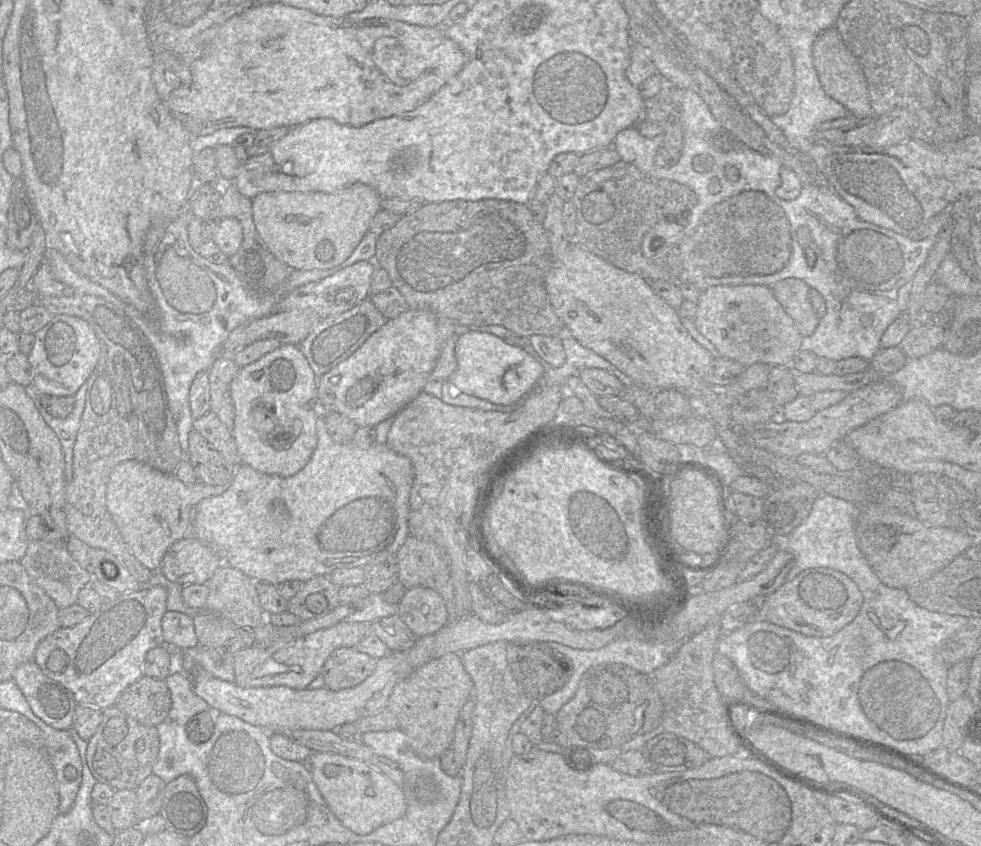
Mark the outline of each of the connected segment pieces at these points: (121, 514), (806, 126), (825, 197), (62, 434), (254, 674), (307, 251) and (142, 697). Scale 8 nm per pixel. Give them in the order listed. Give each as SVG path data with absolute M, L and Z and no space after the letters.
M138 460L116 465L106 489L106 506L123 540L136 559L151 571L158 571L167 549L190 533L196 505L204 498L220 495L231 483L187 485L174 473L163 473Z
M780 28L792 53L794 63L794 95L788 111L770 117L787 138L790 146L802 153L809 153L815 143L815 133L820 130L846 127L857 119L841 103L830 97L823 89L814 65L813 46L817 35L807 30Z
M829 183L828 186L805 184L801 194L794 200L781 200L778 197L773 197L773 200L783 208L790 222L792 243L788 264L774 274L721 277L719 282L733 283L733 286L772 287L787 278L803 280L824 298L826 313L816 330L802 339L800 351L813 352L818 358L828 358L836 362L851 357L870 361L880 349L880 339L887 327L905 312L912 280L927 260L938 237L911 238L863 221Z
M87 382L83 383L74 394L74 408L72 412L65 418L52 417L40 405L37 395L38 393L36 391L30 392L30 398L32 399L34 406L38 410L45 423L55 433L61 444L65 462L64 474L67 483L71 481L73 477L73 448L77 432L79 430L81 416L85 407L86 391Z
M338 623L289 641L267 647L251 646L233 656L235 683L242 687L288 686L304 689L322 672L327 657L337 648L355 647L370 633L371 623Z
M356 183L334 193L272 192L251 200L255 228L269 252L289 268L307 271L343 263L369 232L382 198L370 186Z
M143 675L120 694L115 705L141 724L157 726L168 716L171 693L165 680Z

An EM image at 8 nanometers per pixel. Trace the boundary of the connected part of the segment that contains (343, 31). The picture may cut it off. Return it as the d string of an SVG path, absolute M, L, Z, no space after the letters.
M277 1L259 7L251 7L241 14L233 16L221 26L209 30L210 39L206 42L204 54L188 66L192 75L190 85L175 89L167 101L164 101L164 106L191 137L204 136L216 130L234 127L249 127L256 131L276 127L297 127L317 119L332 119L342 125L361 127L376 120L390 118L416 109L461 71L466 61L465 54L446 35L444 29L444 27L425 27L385 18L354 22L345 17L319 15L308 9L297 8Z

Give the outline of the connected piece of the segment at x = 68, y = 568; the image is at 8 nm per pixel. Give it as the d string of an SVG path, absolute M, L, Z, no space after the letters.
M29 540L28 548L20 563L59 609L76 604L79 591L85 586L90 586L93 580L92 575L71 556L66 546L45 540Z

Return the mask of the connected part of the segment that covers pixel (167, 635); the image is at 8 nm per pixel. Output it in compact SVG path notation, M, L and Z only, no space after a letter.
M166 611L161 621L163 639L168 647L187 649L198 646L193 617L178 611Z

